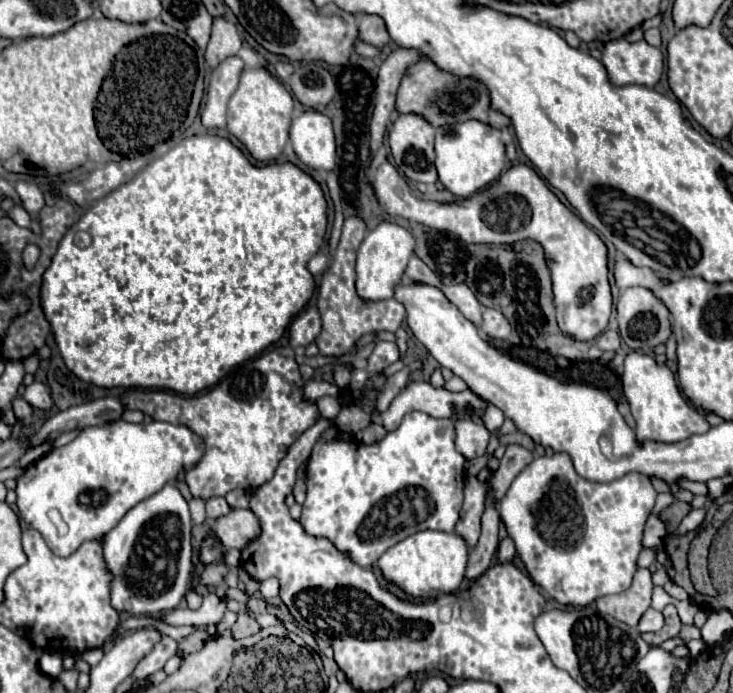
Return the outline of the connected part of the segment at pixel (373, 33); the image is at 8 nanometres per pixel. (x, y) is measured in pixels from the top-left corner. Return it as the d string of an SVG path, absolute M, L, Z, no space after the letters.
M360 15L356 23L358 23L358 39L360 41L366 41L380 51L390 43L388 33L384 31L384 21L376 19L376 15Z

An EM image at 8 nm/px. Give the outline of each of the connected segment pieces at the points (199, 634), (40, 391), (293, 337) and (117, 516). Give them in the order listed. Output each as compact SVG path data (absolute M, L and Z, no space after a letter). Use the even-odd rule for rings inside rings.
M204 629L194 631L192 635L188 635L188 637L184 637L184 639L178 641L178 651L176 651L176 655L178 655L178 657L184 657L186 653L198 651L206 639L208 639L208 633L206 633Z
M30 383L30 385L24 389L24 399L26 399L34 409L40 409L40 411L50 411L50 409L54 407L48 387L42 385L42 383Z
M306 307L294 321L290 323L290 345L306 347L320 333L320 313L316 307Z
M116 421L100 427L84 427L74 441L52 449L18 477L20 517L36 529L54 555L68 557L82 543L102 539L140 501L158 493L176 475L198 465L204 455L202 439L196 439L186 425L162 421L128 423ZM58 509L68 525L66 535L58 535L48 519L48 511Z

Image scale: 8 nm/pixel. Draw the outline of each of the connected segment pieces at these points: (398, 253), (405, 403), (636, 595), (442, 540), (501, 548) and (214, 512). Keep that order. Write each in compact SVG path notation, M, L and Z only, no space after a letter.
M384 221L376 229L372 229L358 249L358 261L356 261L358 295L362 299L370 299L370 301L390 299L392 287L402 281L404 269L406 269L412 253L414 253L414 237L408 229L404 229L396 223L390 223L390 221Z
M414 381L402 389L388 409L384 413L378 413L382 425L386 431L394 431L402 417L410 411L422 411L432 417L452 417L456 413L462 413L466 407L474 407L478 411L486 409L486 403L474 395L472 391L462 393L450 393L446 389L438 389L428 381Z
M638 569L634 573L632 585L616 595L604 595L596 599L598 611L604 611L612 615L614 619L620 619L634 627L642 613L650 607L650 595L652 595L652 573L648 569Z
M420 531L390 547L378 559L378 567L384 579L400 587L404 593L420 599L436 599L440 595L454 593L460 587L464 579L466 559L468 547L464 547L464 539L460 539L456 533Z
M506 537L506 539L498 545L498 555L496 555L496 561L498 561L498 563L508 563L508 561L512 561L514 553L516 553L514 543Z
M216 497L216 499L208 499L206 501L206 513L208 513L208 519L218 519L222 515L228 515L230 513L230 507L226 503L224 497Z

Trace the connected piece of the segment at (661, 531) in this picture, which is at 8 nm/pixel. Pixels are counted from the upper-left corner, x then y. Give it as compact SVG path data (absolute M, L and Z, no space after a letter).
M650 515L644 527L644 537L642 537L642 547L658 547L666 535L666 525L658 519L658 515Z

